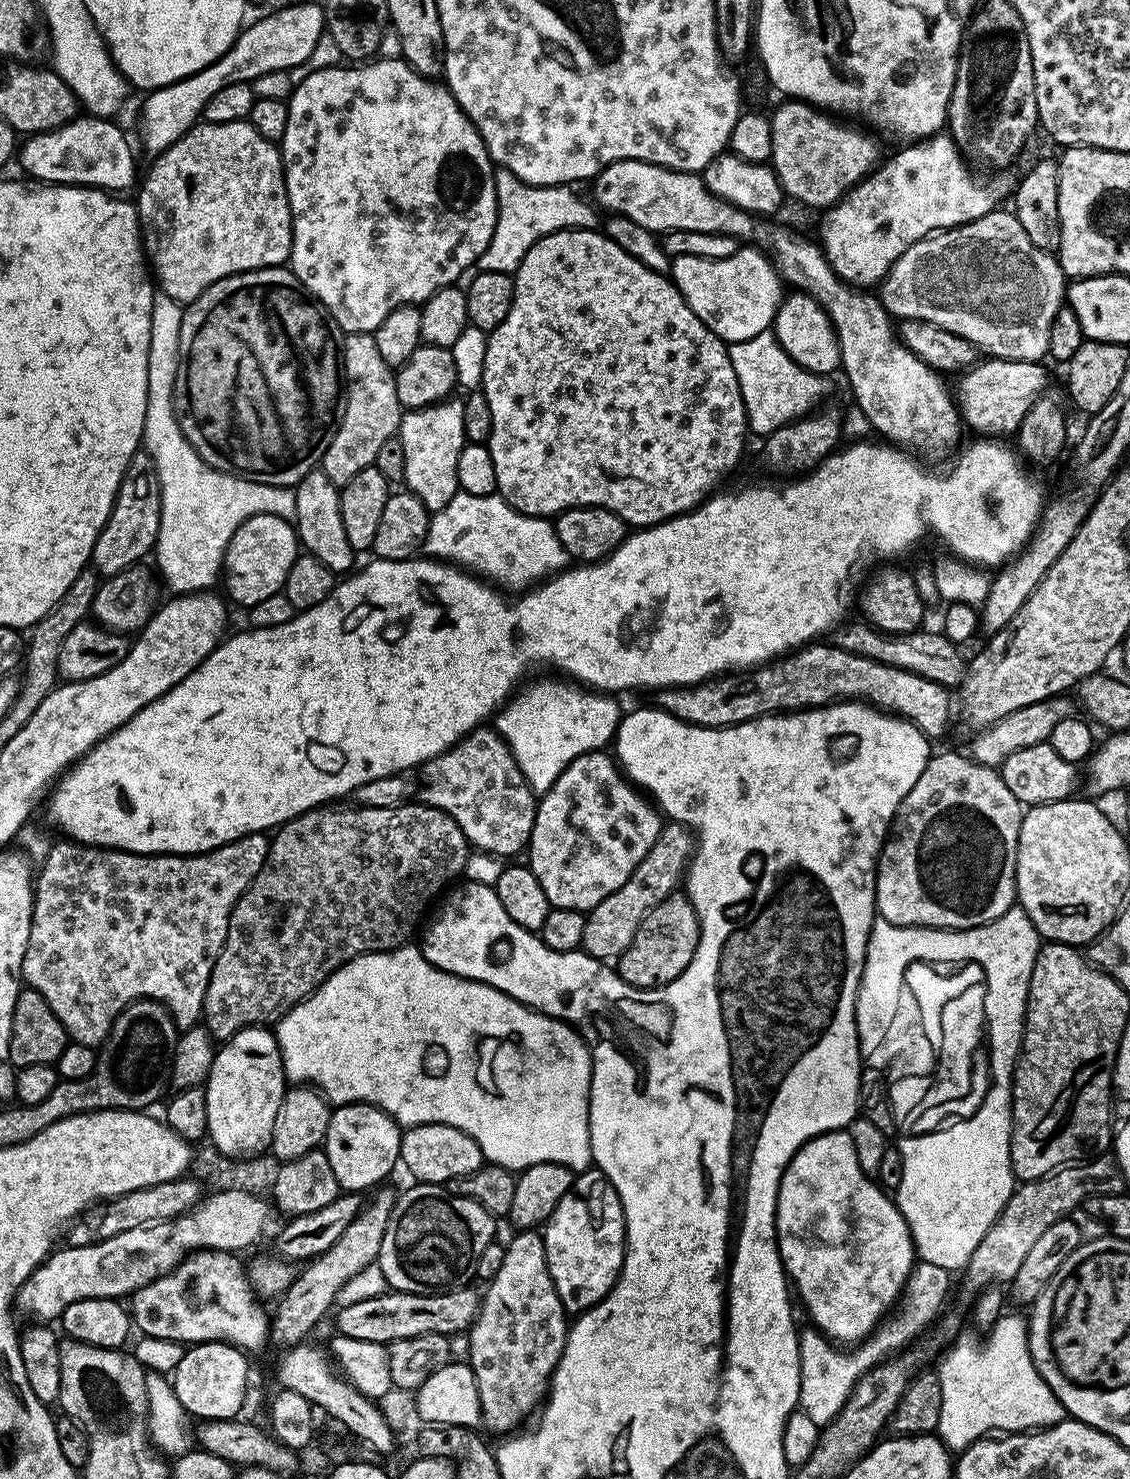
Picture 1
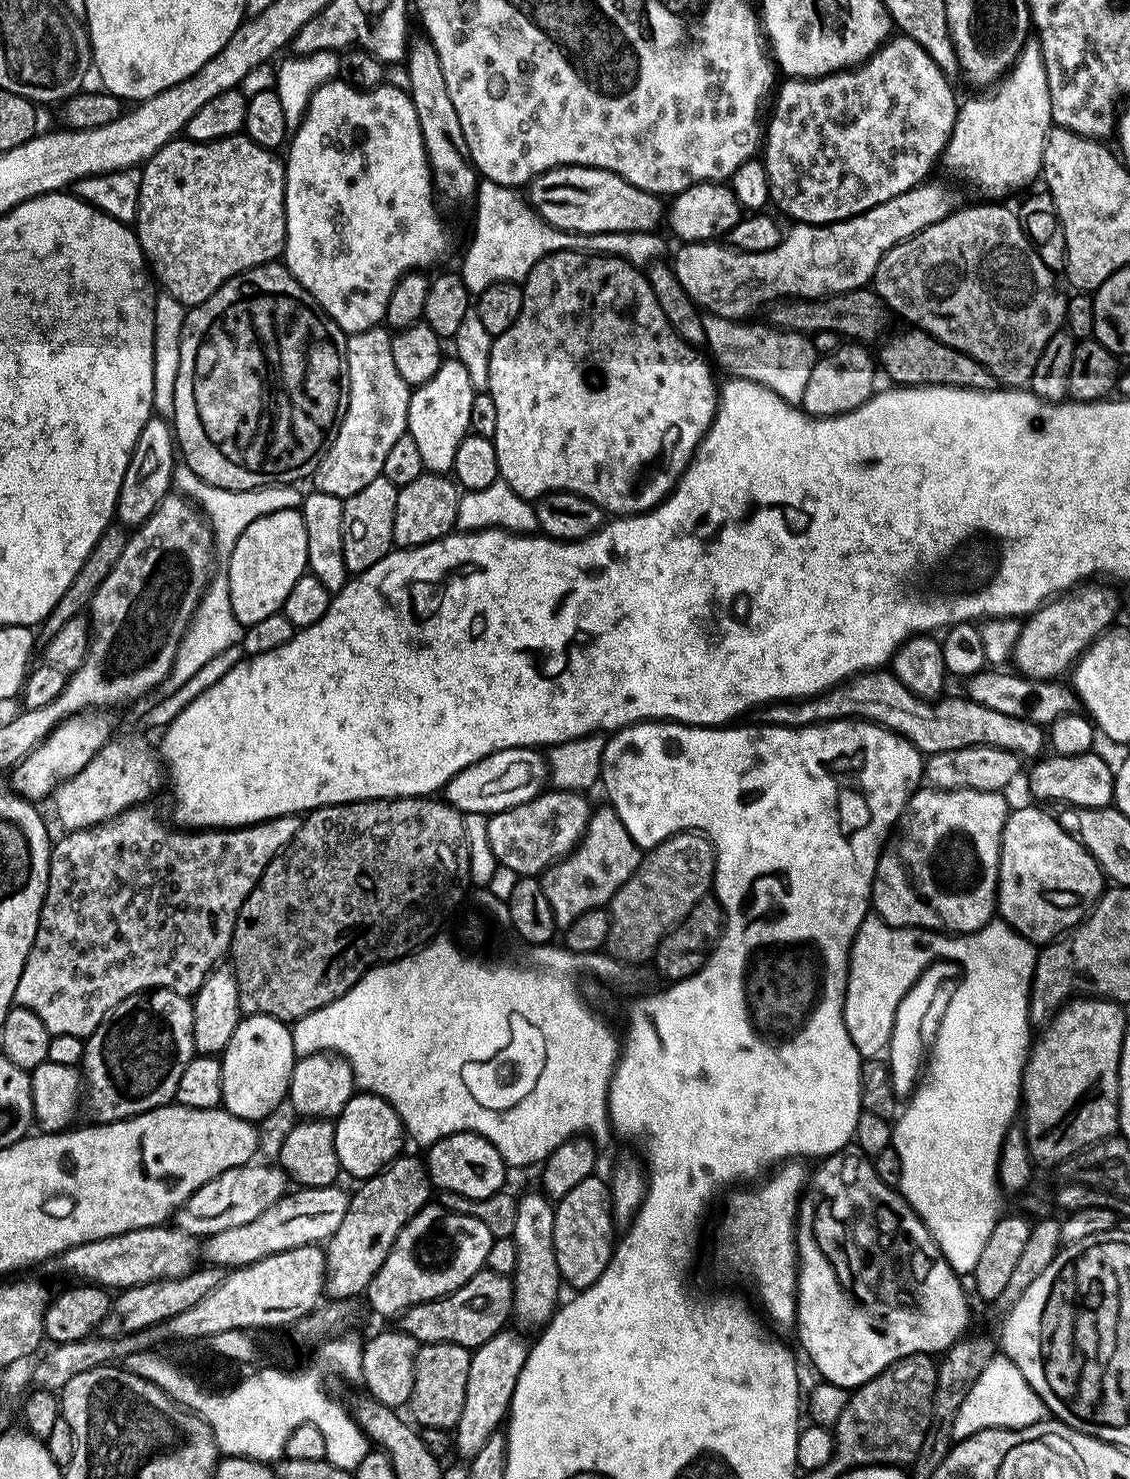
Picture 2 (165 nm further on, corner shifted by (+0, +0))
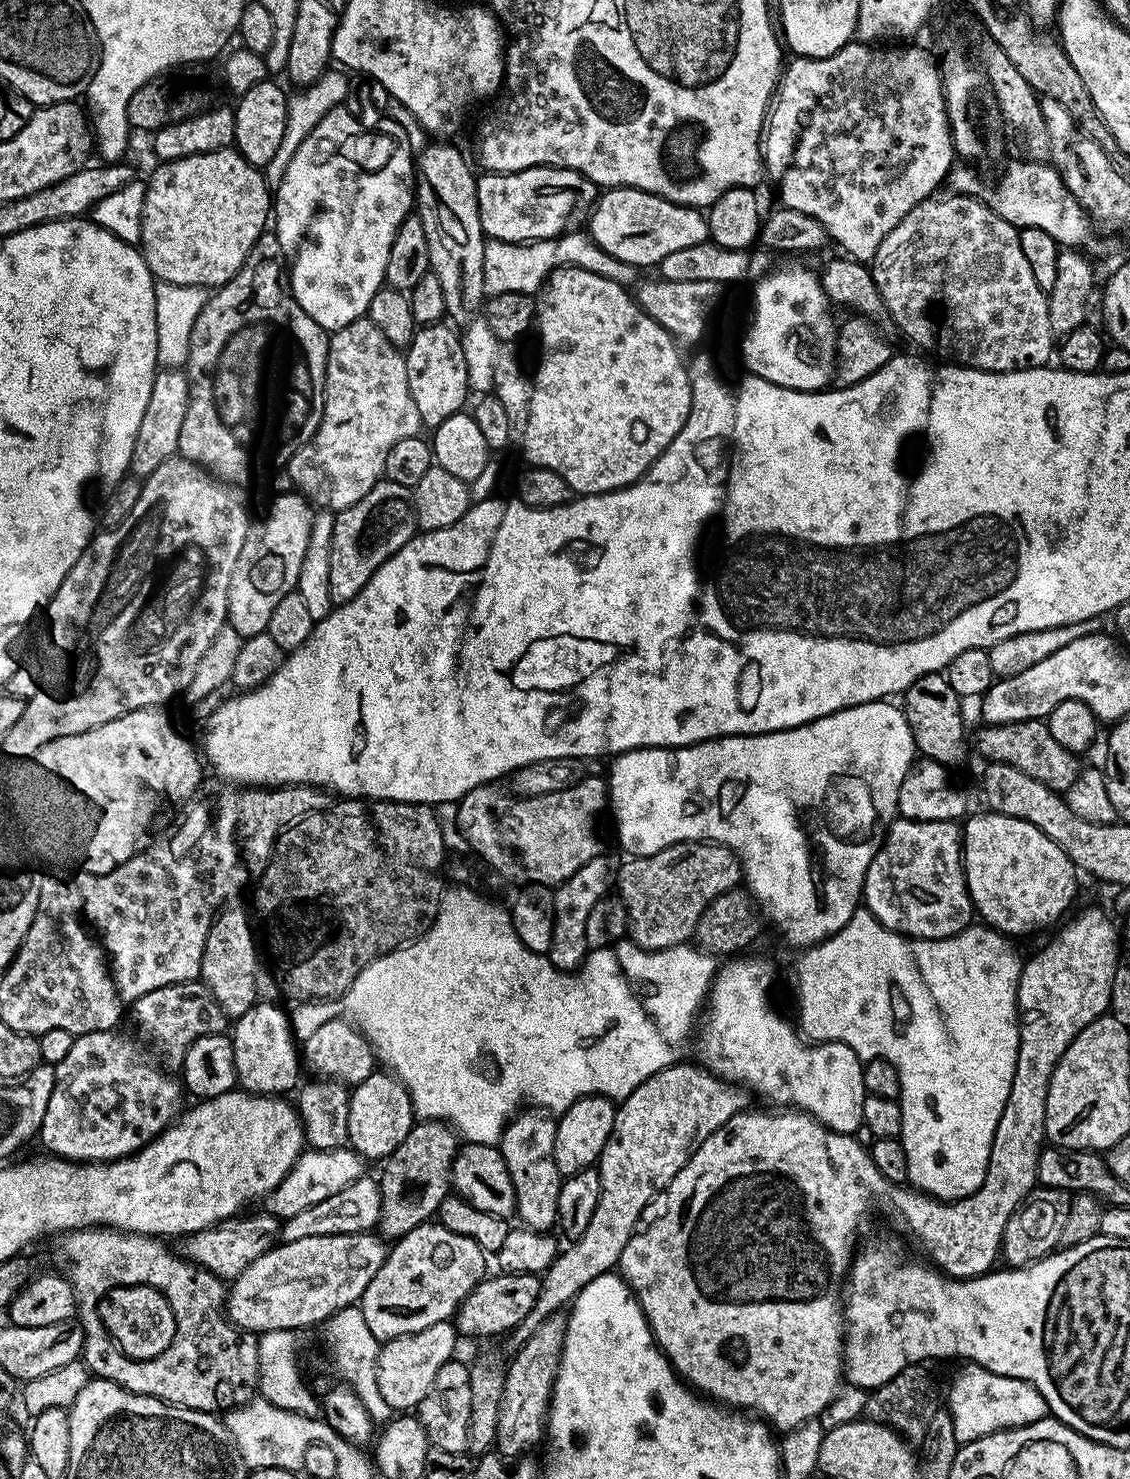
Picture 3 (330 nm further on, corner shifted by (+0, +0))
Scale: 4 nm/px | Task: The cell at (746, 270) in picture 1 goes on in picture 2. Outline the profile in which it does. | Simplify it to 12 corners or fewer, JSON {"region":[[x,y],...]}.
{"region":[[932,178],[769,252],[681,243],[697,308],[744,320],[865,287],[895,244],[957,211]]}

